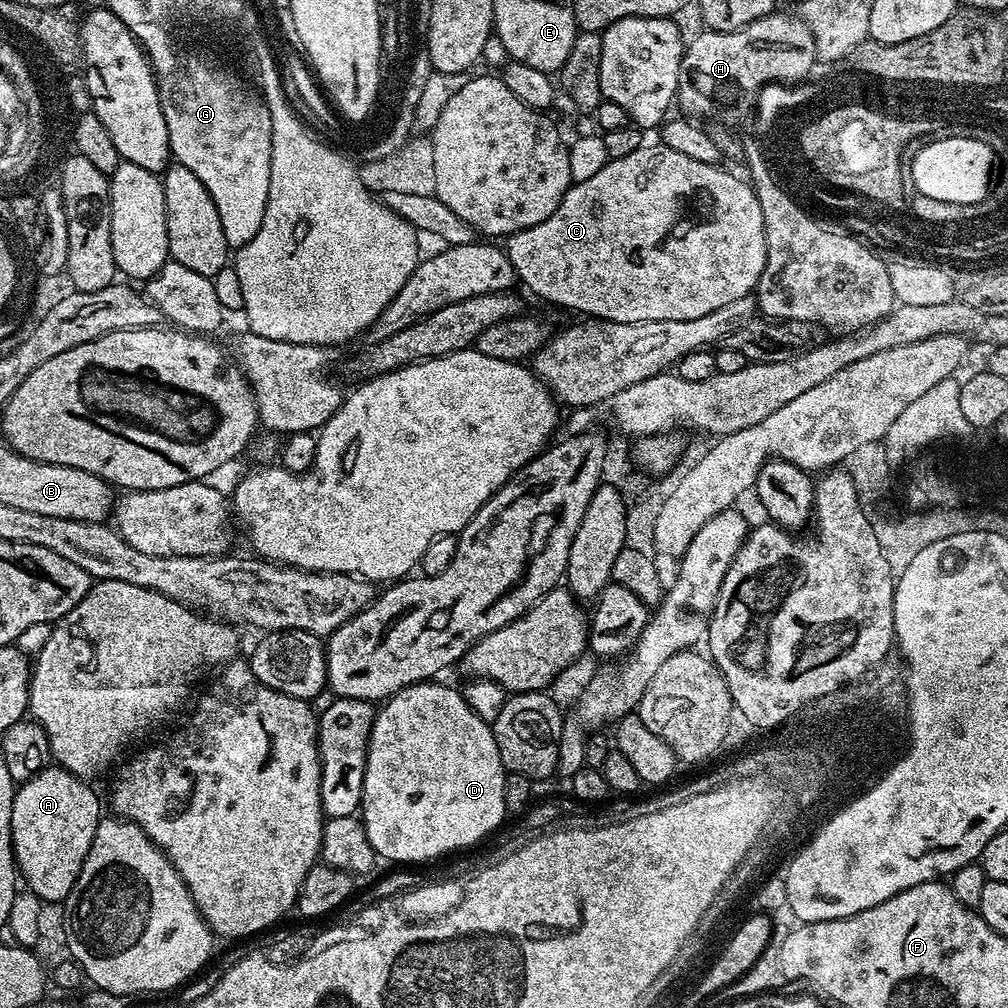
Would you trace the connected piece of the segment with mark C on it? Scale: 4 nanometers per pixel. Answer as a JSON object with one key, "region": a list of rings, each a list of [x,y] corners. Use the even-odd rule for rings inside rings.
{"region":[[[653,142],[645,143],[634,154],[626,154],[626,158],[609,160],[594,178],[586,178],[586,182],[575,182],[568,189],[558,210],[546,218],[546,222],[538,222],[538,226],[530,226],[526,230],[514,233],[507,237],[506,251],[510,262],[514,266],[519,283],[525,284],[536,296],[541,296],[544,300],[549,300],[552,304],[561,304],[564,308],[573,308],[576,312],[584,312],[585,317],[598,320],[613,320],[614,322],[664,322],[664,316],[672,316],[672,308],[668,308],[668,314],[664,314],[666,307],[664,296],[672,298],[702,298],[706,294],[707,310],[718,310],[721,306],[728,305],[738,298],[749,295],[755,289],[758,278],[766,266],[766,234],[764,233],[764,219],[762,218],[762,206],[758,206],[756,190],[747,179],[735,176],[732,172],[727,172],[724,166],[707,164],[706,162],[694,162],[694,158],[686,158],[686,154],[678,154],[678,150],[670,150],[664,144]]]}

